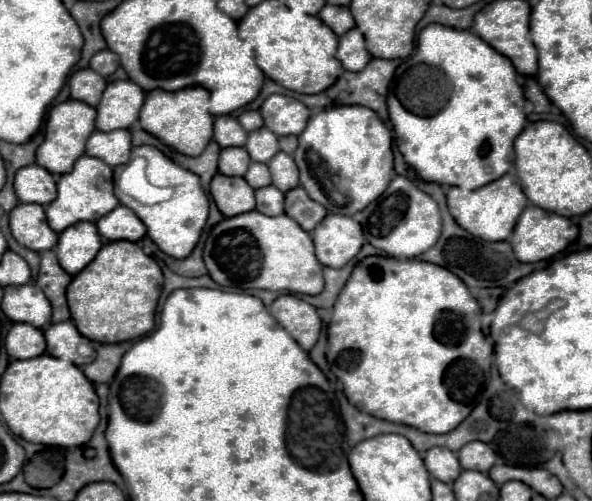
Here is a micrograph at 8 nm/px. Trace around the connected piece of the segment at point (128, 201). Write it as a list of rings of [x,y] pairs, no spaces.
[[[138,146],[132,150],[132,158],[136,156],[144,156],[148,160],[148,166],[146,166],[146,176],[152,184],[156,186],[172,186],[174,188],[174,196],[162,204],[154,204],[154,206],[146,206],[146,204],[140,204],[138,200],[132,200],[130,196],[122,196],[122,194],[116,194],[120,204],[132,208],[136,212],[136,216],[146,224],[148,228],[148,236],[154,240],[154,244],[166,252],[168,256],[172,258],[186,258],[192,248],[196,246],[198,238],[200,238],[200,232],[206,224],[206,218],[208,218],[208,198],[200,186],[200,180],[198,176],[194,176],[192,172],[186,172],[184,168],[176,166],[172,160],[168,160],[158,148],[154,146]]]

